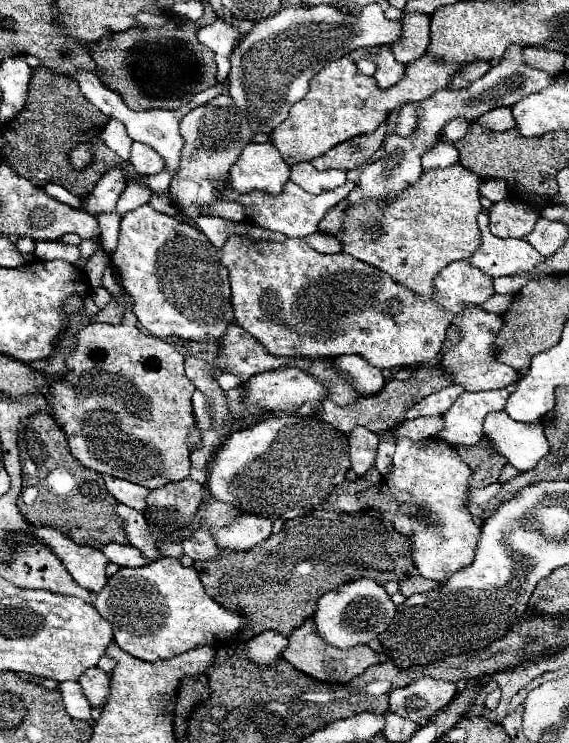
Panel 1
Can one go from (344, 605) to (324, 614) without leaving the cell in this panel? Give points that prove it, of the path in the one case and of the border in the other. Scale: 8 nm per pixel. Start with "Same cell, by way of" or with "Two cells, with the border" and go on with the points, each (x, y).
Same cell, by way of (334, 606)

